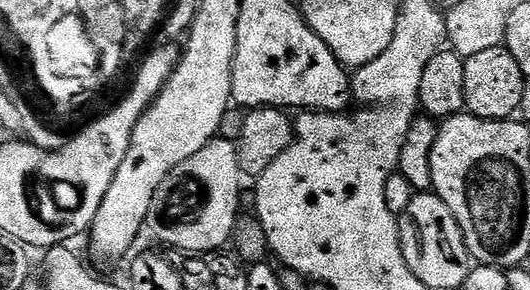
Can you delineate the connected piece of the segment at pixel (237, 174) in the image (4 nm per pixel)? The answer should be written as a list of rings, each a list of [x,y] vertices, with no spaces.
[[[217,136],[209,141],[196,155],[184,159],[180,163],[182,173],[198,173],[198,177],[206,177],[206,185],[210,185],[210,205],[206,205],[206,213],[194,221],[194,225],[166,225],[166,221],[158,221],[158,213],[151,209],[146,216],[145,228],[154,232],[158,241],[171,245],[174,249],[183,249],[186,255],[195,253],[213,253],[231,244],[234,235],[234,224],[238,221],[240,210],[238,204],[242,201],[242,181],[244,174],[238,162],[238,147],[231,138]]]

